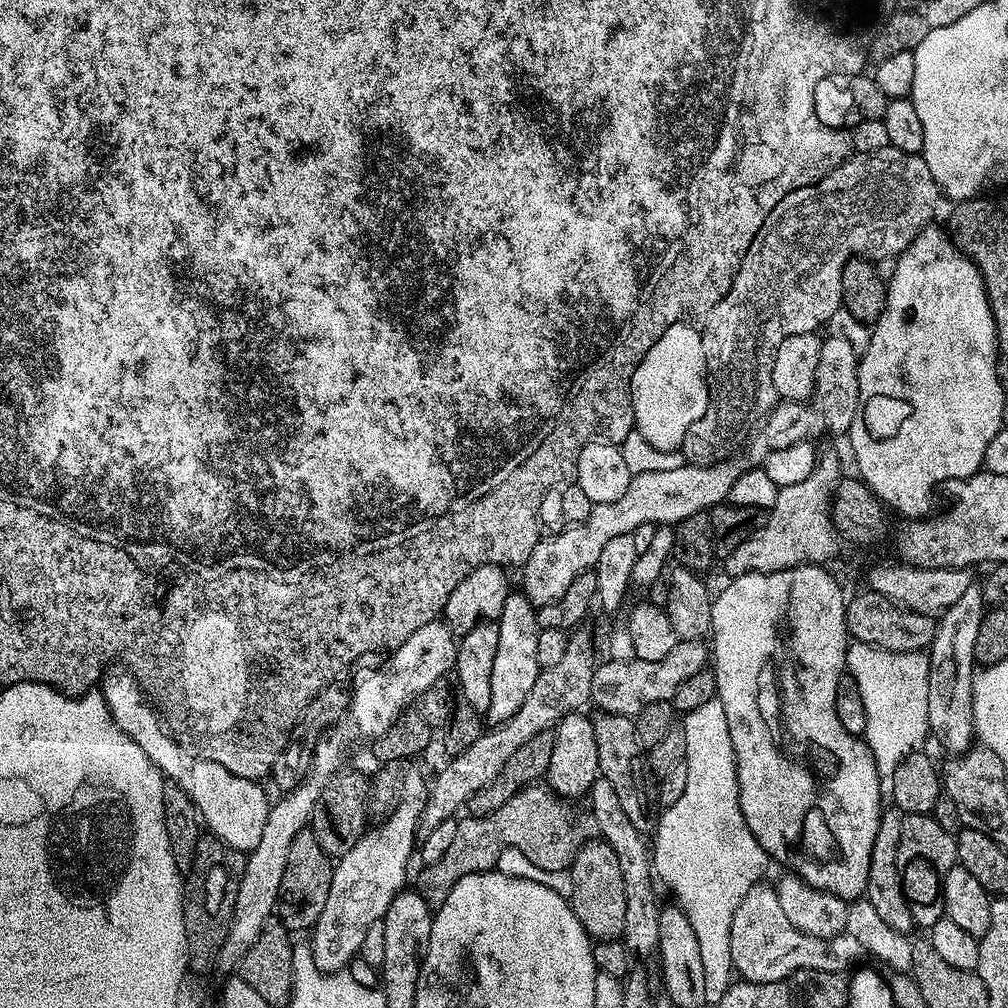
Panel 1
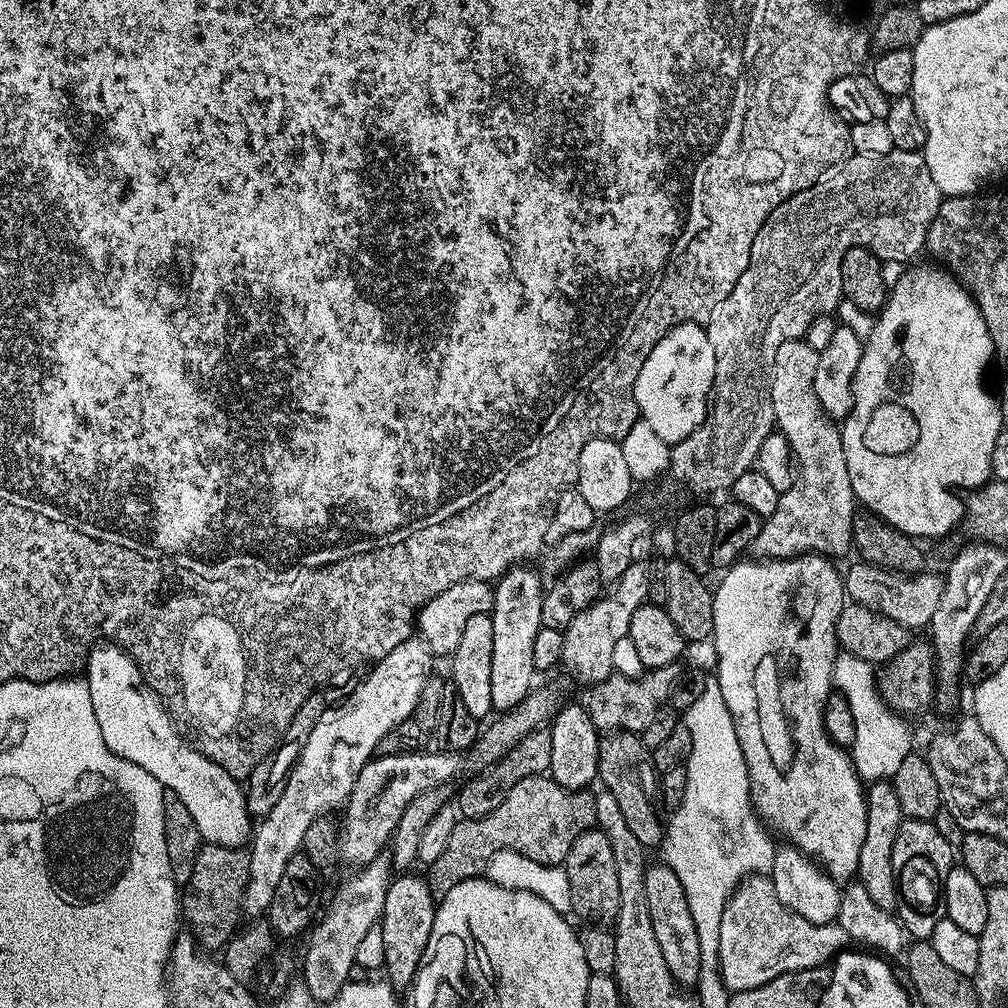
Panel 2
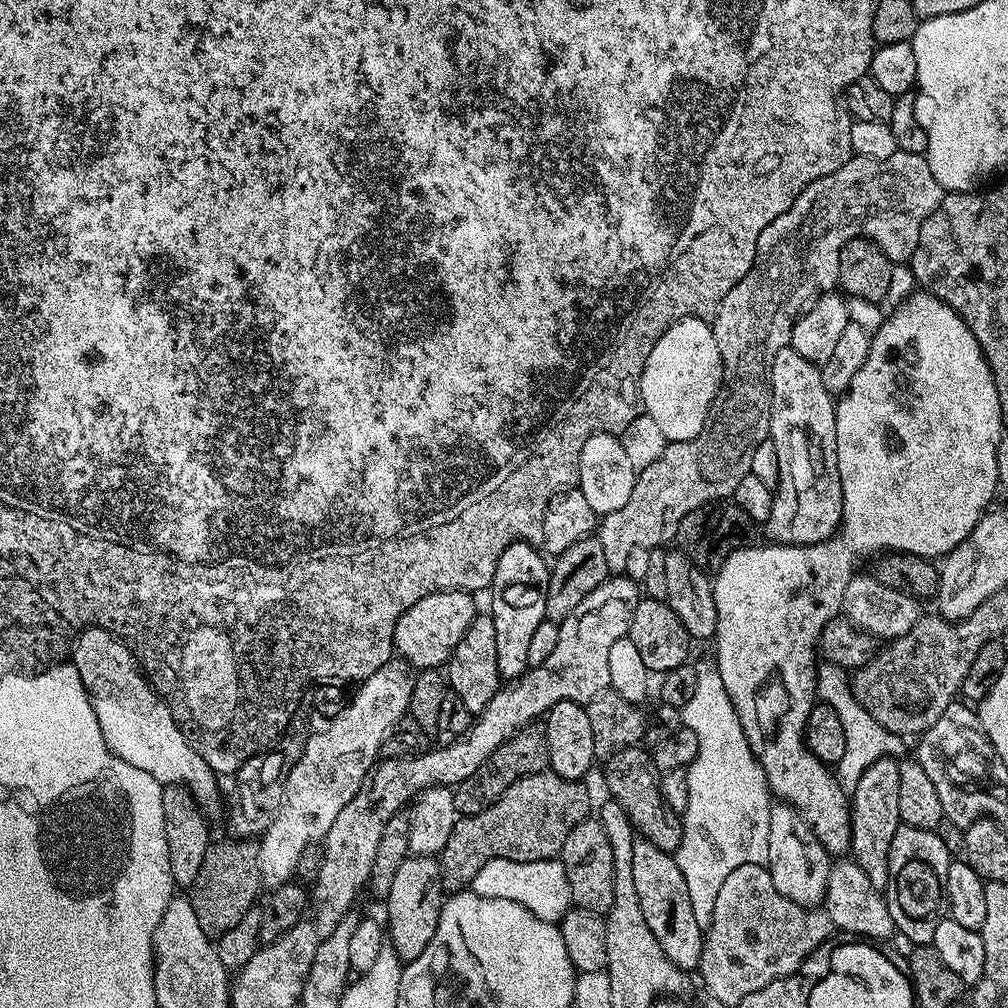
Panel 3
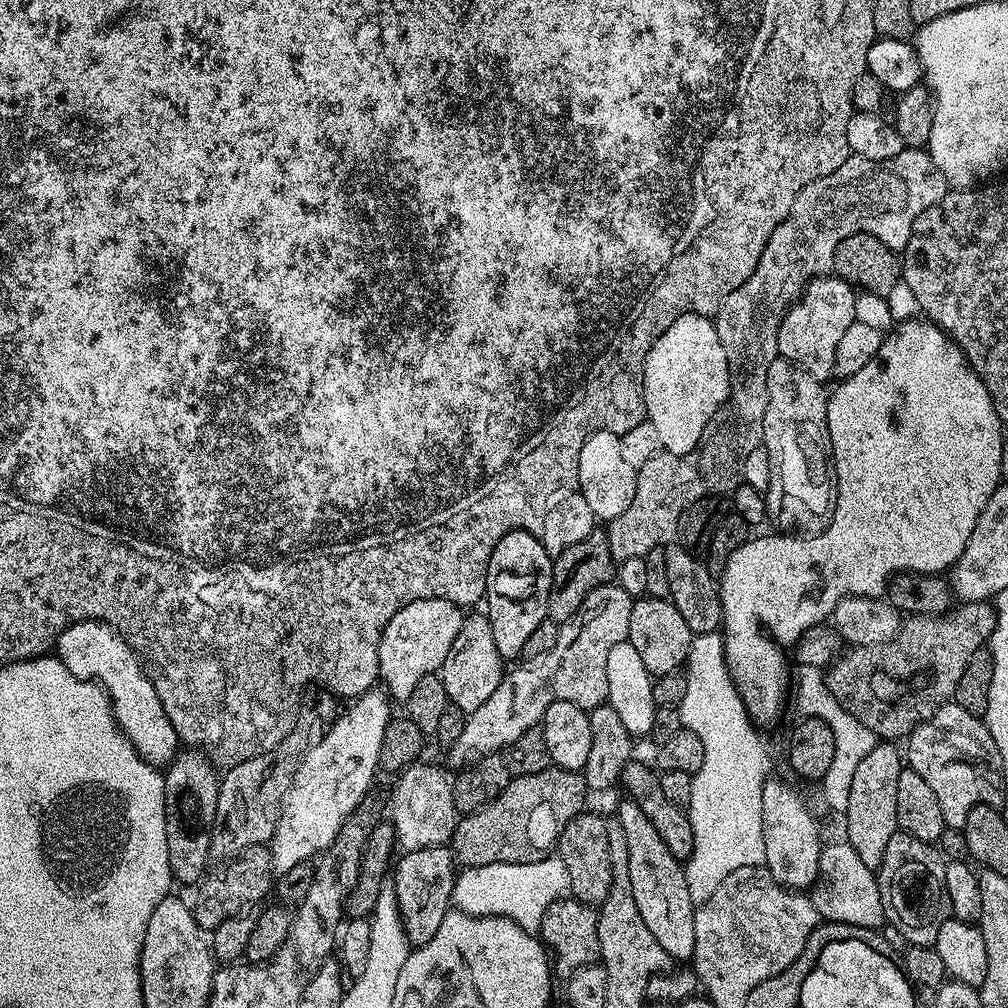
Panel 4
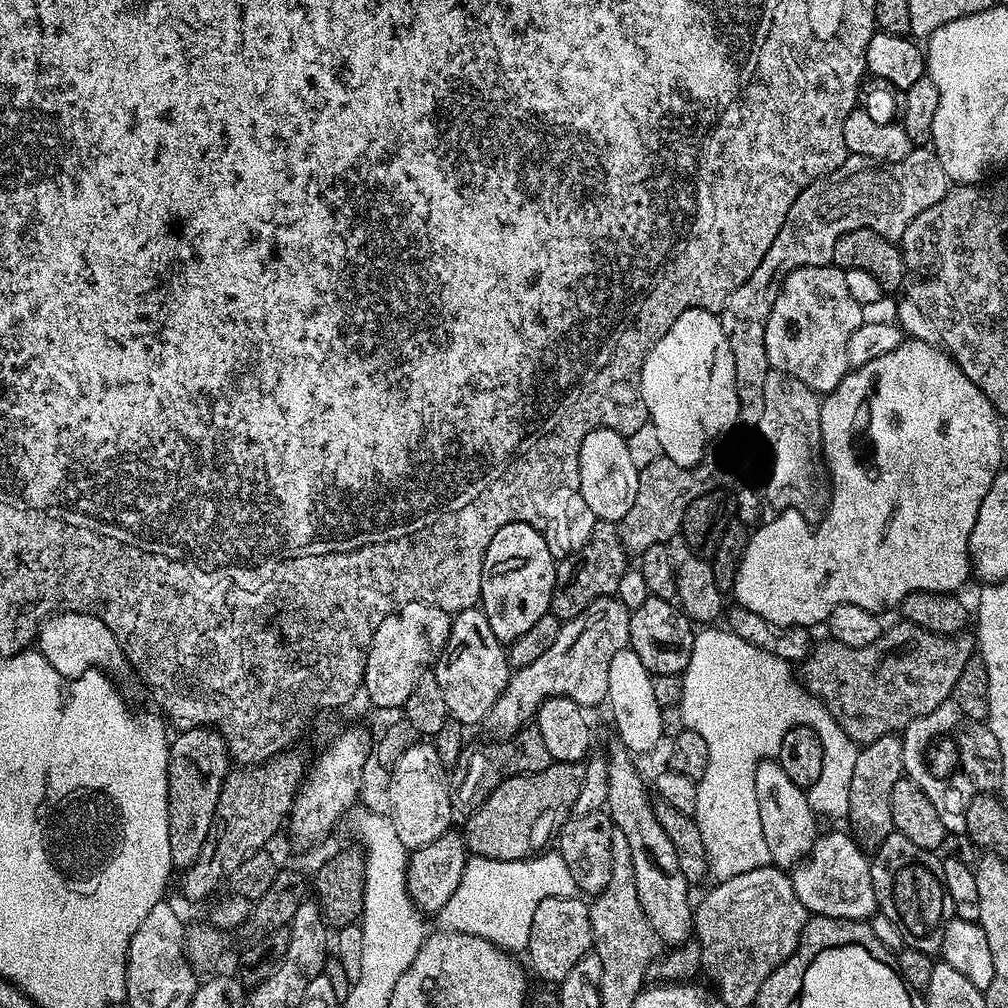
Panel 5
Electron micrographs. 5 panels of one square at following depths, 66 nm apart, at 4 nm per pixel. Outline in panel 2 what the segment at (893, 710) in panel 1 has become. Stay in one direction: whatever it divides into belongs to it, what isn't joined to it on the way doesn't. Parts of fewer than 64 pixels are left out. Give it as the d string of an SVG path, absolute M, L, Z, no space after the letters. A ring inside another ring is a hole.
M845 651L837 655L836 664L832 668L832 683L835 691L848 699L850 710L854 714L856 733L850 755L856 772L865 782L875 782L895 776L898 766L902 766L902 762L913 751L912 740L908 737L909 721L889 707L885 697L878 691L877 673L875 676L872 672L875 672L873 665Z

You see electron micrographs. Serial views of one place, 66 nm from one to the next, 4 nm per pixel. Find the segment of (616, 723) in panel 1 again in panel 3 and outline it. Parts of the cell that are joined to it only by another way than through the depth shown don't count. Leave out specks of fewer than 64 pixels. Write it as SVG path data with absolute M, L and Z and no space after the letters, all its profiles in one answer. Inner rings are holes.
M643 747L623 748L616 752L603 765L604 784L608 787L607 795L626 810L626 818L630 818L633 829L638 833L639 839L654 842L658 850L675 854L682 842L684 825L681 817L670 815L666 802L660 793L660 773L652 761L651 751Z

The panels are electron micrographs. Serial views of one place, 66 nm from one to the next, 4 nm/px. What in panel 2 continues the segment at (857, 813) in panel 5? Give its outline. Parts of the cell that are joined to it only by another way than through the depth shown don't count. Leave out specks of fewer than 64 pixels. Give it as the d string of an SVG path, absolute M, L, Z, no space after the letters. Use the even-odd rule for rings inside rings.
M887 779L869 783L864 797L866 802L866 838L858 853L858 882L878 902L878 906L892 910L896 906L896 875L894 874L894 838L898 838L898 826L906 819L902 806L898 806L898 794Z

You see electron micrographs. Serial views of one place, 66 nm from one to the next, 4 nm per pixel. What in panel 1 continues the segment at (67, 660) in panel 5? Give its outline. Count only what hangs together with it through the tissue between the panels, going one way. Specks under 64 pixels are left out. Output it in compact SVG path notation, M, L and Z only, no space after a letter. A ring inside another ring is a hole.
M119 671L113 676L105 675L102 680L104 701L112 720L144 751L146 758L150 758L150 762L154 762L154 766L159 768L171 783L179 786L192 799L203 827L207 831L209 828L212 831L209 833L215 839L230 846L235 852L252 852L262 838L270 807L270 799L268 800L264 793L263 783L230 774L226 766L213 760L188 760L187 754L176 745L177 737L166 731L159 711L144 695L136 677L127 671Z

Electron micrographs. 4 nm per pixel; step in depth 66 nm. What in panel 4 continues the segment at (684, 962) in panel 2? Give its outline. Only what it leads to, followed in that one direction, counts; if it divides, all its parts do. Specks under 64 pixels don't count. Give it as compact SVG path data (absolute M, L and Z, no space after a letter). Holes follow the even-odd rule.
M624 798L614 812L626 834L626 854L630 862L630 890L634 890L634 902L642 922L654 934L658 946L676 962L691 961L694 954L694 918L697 904L690 898L690 886L686 886L684 864L670 854L666 842L654 830L650 818L638 810L634 801Z

